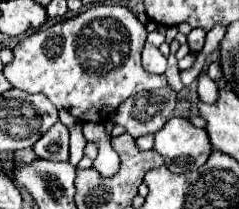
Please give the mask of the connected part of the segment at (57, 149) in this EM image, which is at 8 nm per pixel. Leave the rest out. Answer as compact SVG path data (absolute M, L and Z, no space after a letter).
M56 121L42 137L34 143L34 151L40 159L68 161L68 127Z

